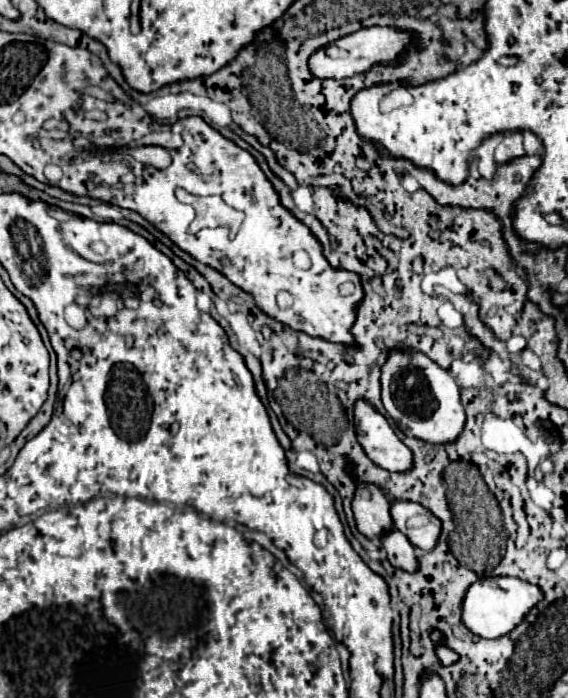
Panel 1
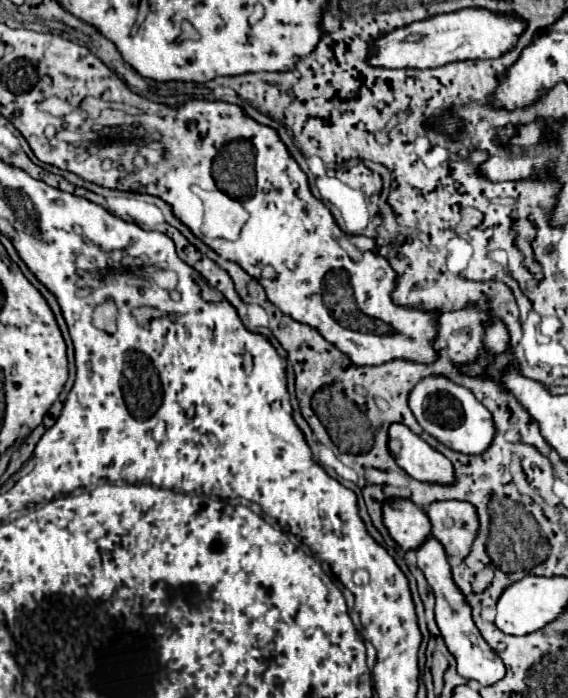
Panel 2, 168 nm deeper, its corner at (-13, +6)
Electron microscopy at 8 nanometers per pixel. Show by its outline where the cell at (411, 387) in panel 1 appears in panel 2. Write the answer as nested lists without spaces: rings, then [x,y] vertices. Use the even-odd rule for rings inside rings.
[[[432,374],[422,378],[408,394],[408,406],[418,424],[444,446],[462,454],[480,454],[492,442],[492,414],[476,400],[476,396],[464,386],[452,382],[448,376]]]

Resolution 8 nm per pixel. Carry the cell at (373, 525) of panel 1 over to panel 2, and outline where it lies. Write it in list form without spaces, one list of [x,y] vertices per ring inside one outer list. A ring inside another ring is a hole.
[[[394,498],[382,502],[382,520],[388,534],[404,550],[418,548],[430,536],[428,516],[408,498]]]

